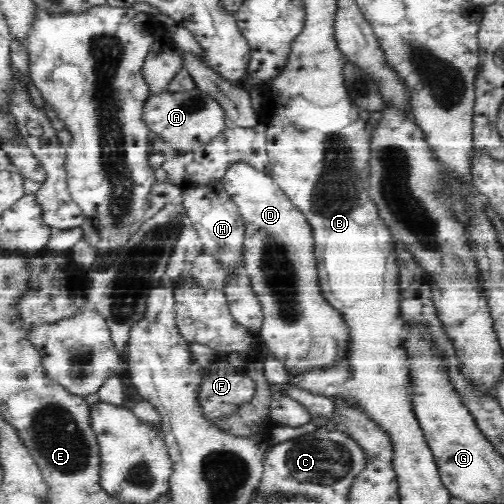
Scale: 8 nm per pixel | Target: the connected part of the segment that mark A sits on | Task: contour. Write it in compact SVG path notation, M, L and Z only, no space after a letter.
M198 88L190 90L190 92L168 93L162 97L150 96L145 104L144 119L151 130L163 137L167 143L180 146L181 150L188 150L188 152L210 142L228 124L223 106Z

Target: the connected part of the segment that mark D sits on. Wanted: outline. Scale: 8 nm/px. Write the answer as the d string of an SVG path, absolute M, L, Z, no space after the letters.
M244 163L231 166L221 180L224 191L228 193L246 225L245 270L251 280L251 287L261 305L263 323L260 335L273 351L273 356L280 360L290 376L308 372L326 372L334 366L342 366L352 354L352 330L340 312L326 302L318 286L320 274L314 258L314 230L306 215L292 204L285 190L272 180L270 175L260 172Z

